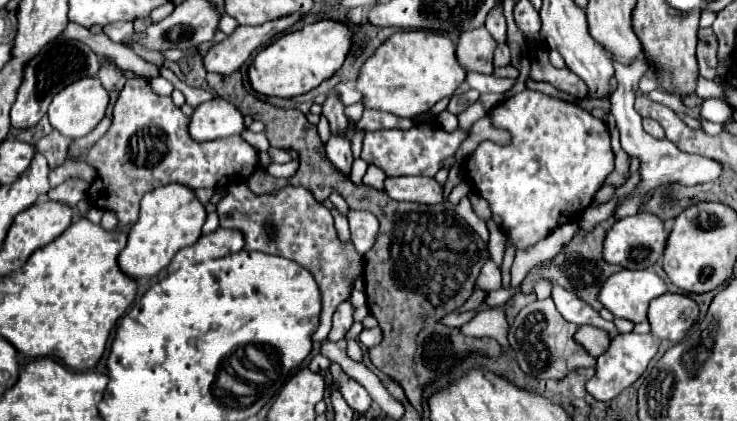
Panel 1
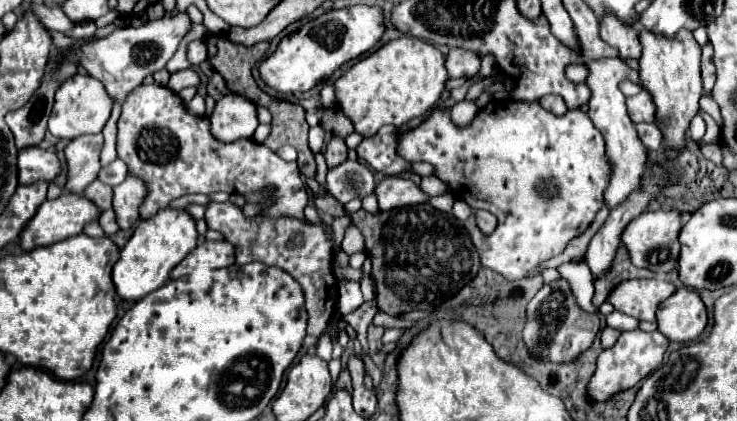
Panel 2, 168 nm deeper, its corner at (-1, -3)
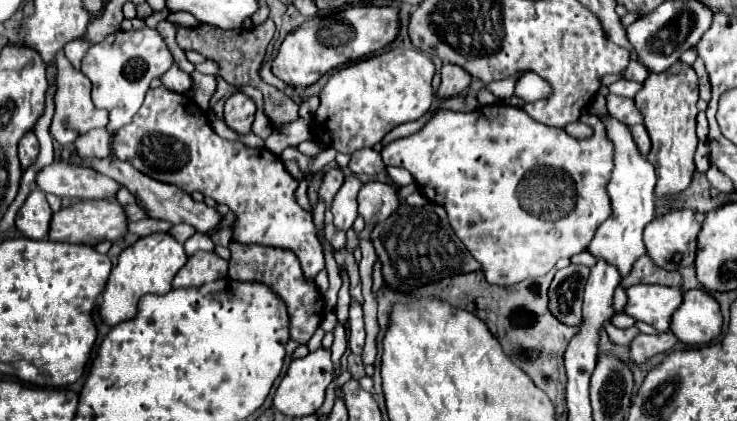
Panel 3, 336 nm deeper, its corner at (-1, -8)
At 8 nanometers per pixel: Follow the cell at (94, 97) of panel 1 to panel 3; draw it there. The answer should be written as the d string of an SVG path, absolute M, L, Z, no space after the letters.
M63 52L57 54L55 63L57 67L57 92L53 98L55 114L53 114L49 132L59 144L71 146L79 136L87 134L89 130L107 126L107 112L93 106L93 102L91 102L91 80L81 70L75 70Z

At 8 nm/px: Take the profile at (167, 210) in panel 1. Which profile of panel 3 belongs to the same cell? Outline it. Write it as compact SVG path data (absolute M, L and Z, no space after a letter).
M151 234L139 238L135 244L125 248L119 256L117 266L111 270L107 286L101 294L99 316L107 326L117 326L135 318L139 298L145 294L167 294L171 290L171 280L179 272L179 268L187 262L187 254L183 244L175 242L169 234Z

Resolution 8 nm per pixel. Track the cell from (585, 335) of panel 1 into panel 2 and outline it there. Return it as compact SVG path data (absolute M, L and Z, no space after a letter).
M613 327L601 329L601 347L603 347L603 349L609 349L609 347L617 341L619 333L621 333L621 331L617 331L617 329L613 329Z

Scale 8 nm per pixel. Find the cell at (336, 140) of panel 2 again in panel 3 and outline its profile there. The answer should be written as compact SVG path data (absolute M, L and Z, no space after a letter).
M333 168L333 170L327 170L327 172L325 172L323 184L321 184L317 196L319 196L319 200L325 202L327 208L331 208L331 202L333 202L335 194L337 194L339 188L343 186L343 180L345 180L345 178L343 178L341 168Z

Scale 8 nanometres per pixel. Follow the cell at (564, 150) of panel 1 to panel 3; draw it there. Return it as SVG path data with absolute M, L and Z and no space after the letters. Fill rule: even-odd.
M503 102L465 114L441 110L415 134L387 144L381 156L385 164L409 170L419 192L445 208L449 226L481 264L485 280L497 286L511 286L529 276L543 276L559 258L571 258L587 250L599 224L609 218L607 184L613 172L613 144L597 116L583 114L581 122L595 130L591 138L571 138L563 128L545 126L525 110ZM563 174L571 176L573 182L563 182Z

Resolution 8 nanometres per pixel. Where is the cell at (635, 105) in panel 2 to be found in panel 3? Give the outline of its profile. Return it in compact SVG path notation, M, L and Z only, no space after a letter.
M609 94L607 96L607 110L613 118L617 118L623 124L641 124L641 114L635 108L635 102L631 98L623 98L623 96L615 96Z

